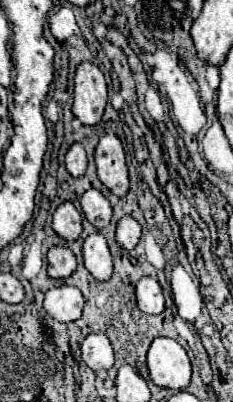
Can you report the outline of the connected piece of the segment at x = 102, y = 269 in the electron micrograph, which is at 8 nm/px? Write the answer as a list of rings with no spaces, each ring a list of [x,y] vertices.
[[[95,232],[95,234],[85,238],[83,258],[85,258],[85,268],[91,272],[93,278],[103,280],[103,282],[111,278],[111,274],[113,274],[113,256],[111,256],[107,240],[101,232]]]

